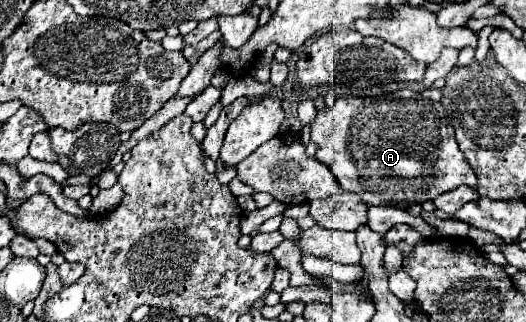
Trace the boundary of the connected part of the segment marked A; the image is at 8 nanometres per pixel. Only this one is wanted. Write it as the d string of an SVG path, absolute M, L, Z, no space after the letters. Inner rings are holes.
M404 86L382 96L338 96L332 108L318 110L312 120L312 142L318 144L316 158L326 164L344 192L358 192L370 206L396 206L406 210L410 204L434 200L438 194L458 188L458 184L476 184L476 174L460 152L454 128L440 102L422 98L420 92Z

